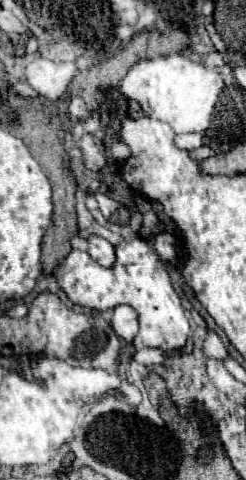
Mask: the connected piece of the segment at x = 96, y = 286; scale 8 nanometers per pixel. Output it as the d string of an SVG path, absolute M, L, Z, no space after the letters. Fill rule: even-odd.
M168 232L158 233L153 241L143 241L139 237L133 241L123 241L115 249L117 263L111 269L99 267L99 263L95 263L95 259L91 259L85 251L73 249L59 269L61 289L75 305L95 311L105 311L117 307L119 303L131 303L131 307L135 307L139 313L141 327L133 339L135 349L157 347L165 353L173 353L181 349L189 337L185 309L167 273L167 265L177 259L177 245L176 237Z

